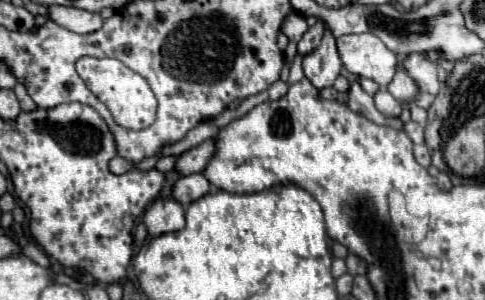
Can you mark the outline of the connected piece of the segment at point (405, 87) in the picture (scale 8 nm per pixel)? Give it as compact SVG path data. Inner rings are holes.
M401 68L397 70L395 78L391 80L391 84L387 86L387 90L393 94L393 98L399 104L409 104L415 102L419 96L419 86L411 80L411 76L407 76L407 72L403 72Z

